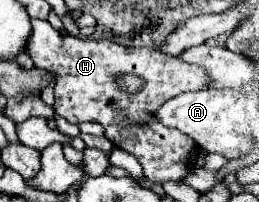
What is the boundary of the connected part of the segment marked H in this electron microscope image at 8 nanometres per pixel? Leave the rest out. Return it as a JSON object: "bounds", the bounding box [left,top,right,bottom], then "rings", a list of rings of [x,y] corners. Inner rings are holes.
{"bounds":[28,18,210,184],"rings":[[[32,18],[32,36],[28,40],[28,54],[34,60],[34,66],[56,76],[52,108],[58,116],[64,116],[72,124],[100,122],[104,126],[104,136],[116,148],[136,156],[144,168],[144,176],[152,184],[184,180],[184,176],[188,176],[192,170],[188,168],[188,156],[192,156],[192,148],[198,146],[190,136],[160,124],[160,120],[156,120],[156,108],[182,92],[204,90],[210,84],[204,68],[154,48],[132,48],[110,40],[88,40],[76,36],[62,38],[50,22],[36,18]],[[118,72],[142,76],[146,80],[144,88],[138,94],[120,92],[114,84],[114,74]]]}

